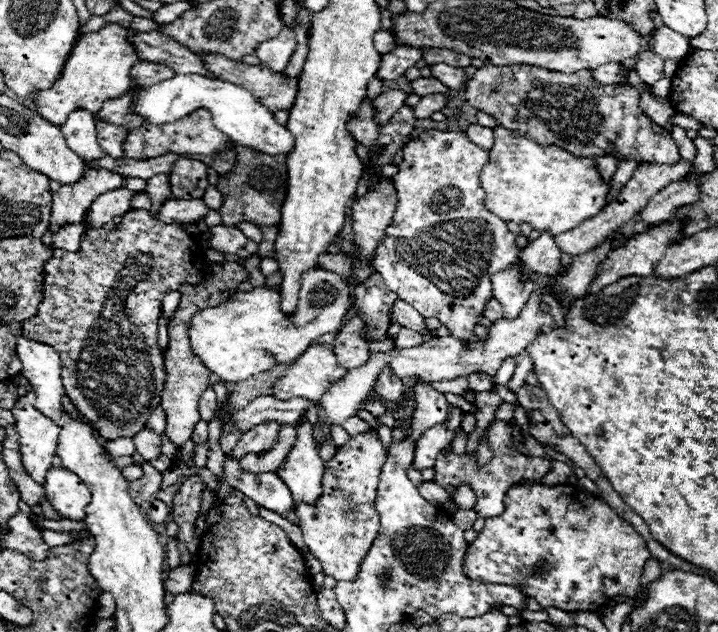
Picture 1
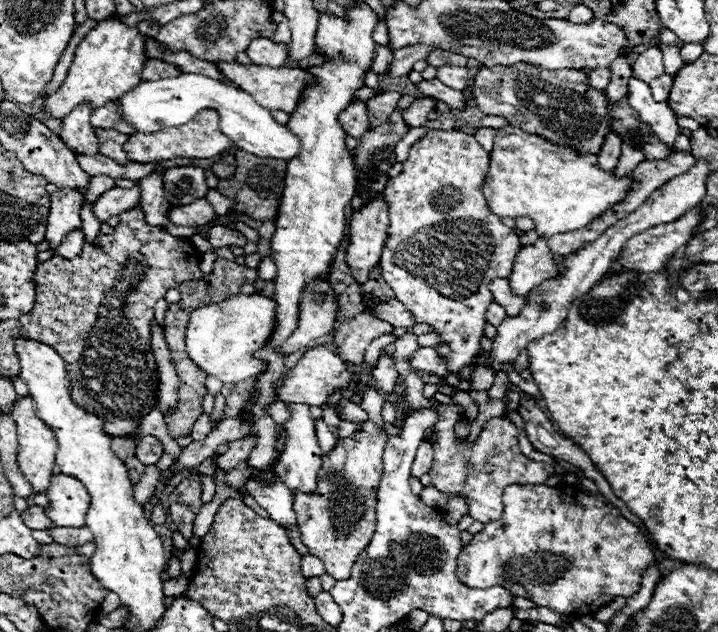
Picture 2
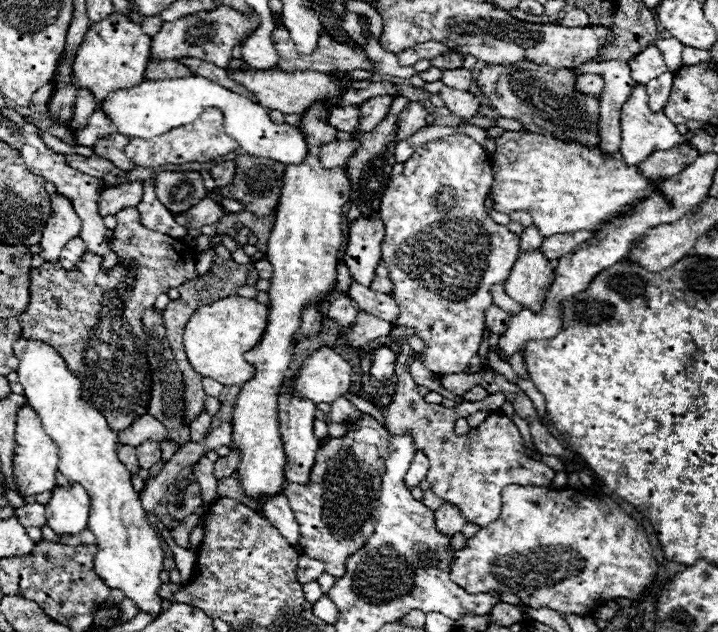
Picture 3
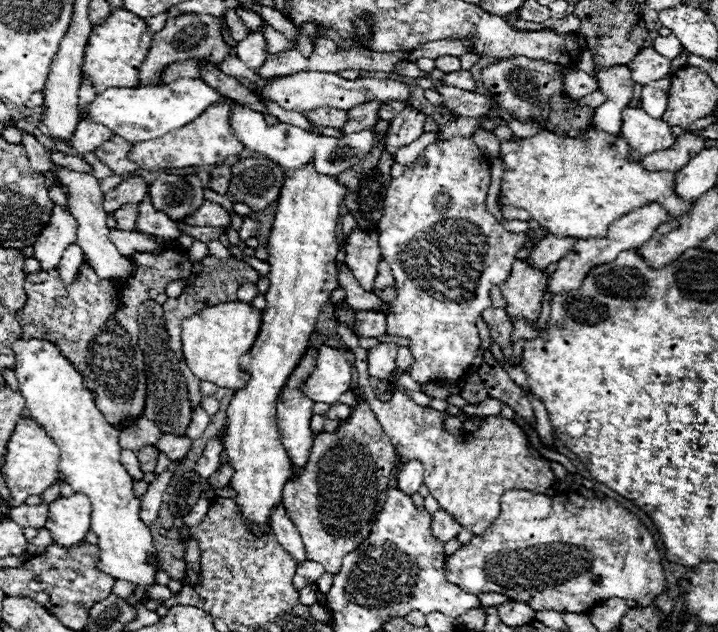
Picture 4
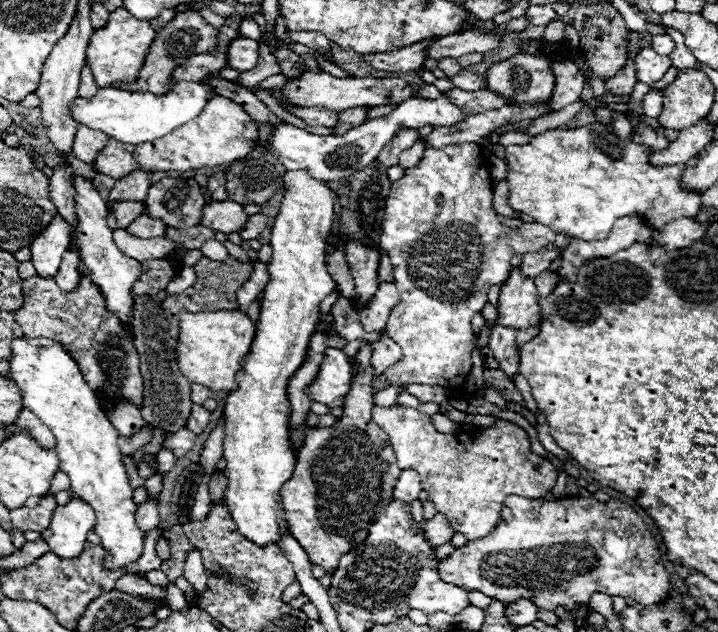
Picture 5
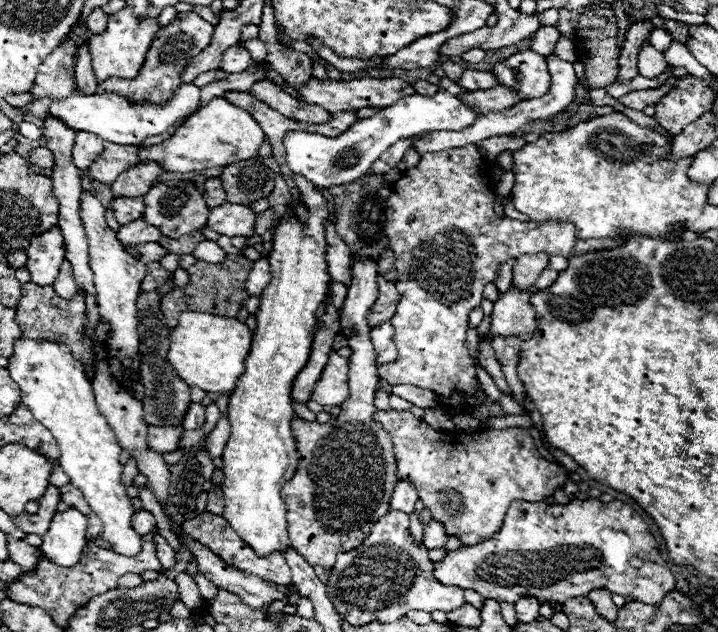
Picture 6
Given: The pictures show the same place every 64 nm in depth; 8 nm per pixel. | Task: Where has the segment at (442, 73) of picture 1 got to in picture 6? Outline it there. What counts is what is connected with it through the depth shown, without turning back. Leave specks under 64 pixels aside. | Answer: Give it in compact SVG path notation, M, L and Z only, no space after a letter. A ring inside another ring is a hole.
M464 70L458 84L466 90L472 90L472 92L474 90L488 90L488 88L498 86L496 76L490 70Z

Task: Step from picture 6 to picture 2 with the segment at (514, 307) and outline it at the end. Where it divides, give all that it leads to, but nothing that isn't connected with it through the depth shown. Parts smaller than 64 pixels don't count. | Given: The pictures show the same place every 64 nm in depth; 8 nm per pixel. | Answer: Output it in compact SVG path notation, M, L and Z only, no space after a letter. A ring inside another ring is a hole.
M538 238L536 244L520 250L508 282L516 296L528 300L534 288L538 288L544 280L556 278L556 274L558 274L558 266L554 262L554 254L548 250L546 238Z

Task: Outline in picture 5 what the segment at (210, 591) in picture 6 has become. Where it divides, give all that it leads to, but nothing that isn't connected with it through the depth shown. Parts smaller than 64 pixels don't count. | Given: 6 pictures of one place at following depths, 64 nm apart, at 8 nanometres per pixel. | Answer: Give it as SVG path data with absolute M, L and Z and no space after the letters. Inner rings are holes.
M196 548L190 550L188 558L186 558L186 566L184 566L184 578L196 588L196 590L206 590L208 584L208 576L202 564L202 556Z

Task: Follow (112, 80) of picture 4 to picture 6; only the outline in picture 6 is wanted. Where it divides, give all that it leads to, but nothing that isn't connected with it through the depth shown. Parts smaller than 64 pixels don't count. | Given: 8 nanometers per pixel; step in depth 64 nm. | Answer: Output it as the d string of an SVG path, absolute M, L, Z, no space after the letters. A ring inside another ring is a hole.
M124 6L122 10L118 10L116 14L108 16L108 28L104 34L98 36L90 36L88 38L88 46L90 46L90 54L92 54L92 66L94 66L94 74L96 80L102 82L110 76L118 76L118 78L136 78L148 48L152 44L154 34L160 30L158 18L136 18L132 14L132 10L128 10L128 6Z

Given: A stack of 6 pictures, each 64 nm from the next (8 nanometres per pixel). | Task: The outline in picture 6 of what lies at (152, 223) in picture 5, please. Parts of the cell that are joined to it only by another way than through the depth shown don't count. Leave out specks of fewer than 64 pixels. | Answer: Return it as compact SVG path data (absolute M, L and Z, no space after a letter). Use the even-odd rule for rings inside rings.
M138 218L136 222L130 222L128 226L120 226L116 232L120 244L124 250L138 246L138 244L146 244L146 242L160 242L160 232L154 226L148 226L142 218Z

